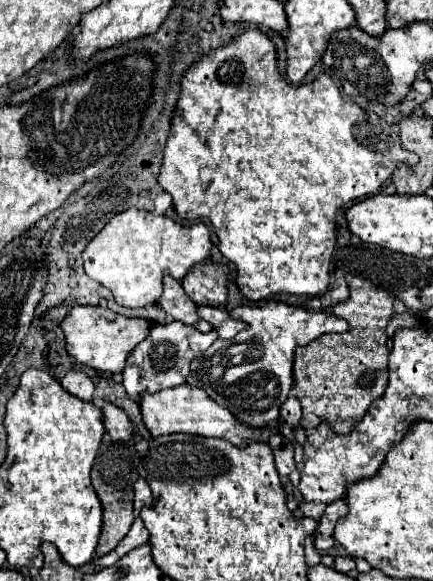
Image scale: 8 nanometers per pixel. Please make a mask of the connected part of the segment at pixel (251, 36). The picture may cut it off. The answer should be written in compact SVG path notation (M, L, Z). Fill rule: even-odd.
M245 29L235 37L233 43L217 47L215 51L203 55L197 63L193 63L181 77L181 93L171 117L171 129L167 135L167 143L163 149L163 165L159 171L159 185L173 197L173 207L181 219L197 219L207 217L219 239L219 251L237 267L237 287L251 301L261 301L277 293L291 295L307 295L315 297L327 291L329 287L329 261L335 247L335 213L347 203L359 199L361 195L373 195L393 173L399 163L413 165L417 163L417 155L401 149L399 127L387 123L375 113L363 111L353 99L345 99L339 87L333 83L329 73L321 73L315 81L305 85L293 85L281 77L277 71L277 53L275 45L267 35L259 29Z

